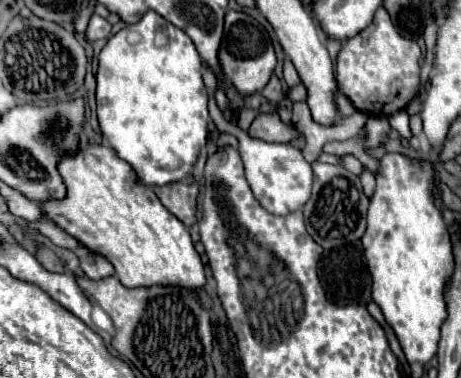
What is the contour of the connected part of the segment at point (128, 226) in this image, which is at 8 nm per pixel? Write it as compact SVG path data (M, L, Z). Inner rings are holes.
M84 143L78 145L74 155L60 159L58 173L66 185L64 199L48 199L40 203L42 215L74 237L80 245L84 245L90 253L106 257L114 269L122 285L126 287L144 287L144 285L184 285L188 289L200 289L206 283L204 265L200 255L196 253L190 233L184 223L174 217L156 197L152 187L140 185L136 181L136 173L132 167L122 161L110 147Z

